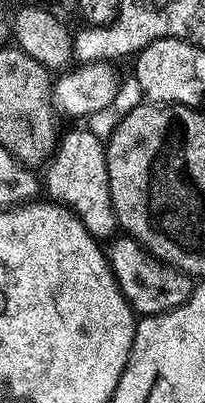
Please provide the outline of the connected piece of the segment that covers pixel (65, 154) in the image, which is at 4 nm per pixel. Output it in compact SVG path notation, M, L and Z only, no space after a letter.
M87 127L71 129L62 134L58 146L46 166L45 193L50 200L70 209L75 217L96 239L116 236L117 222L113 211L113 199L109 191L109 167L105 141L91 133Z

